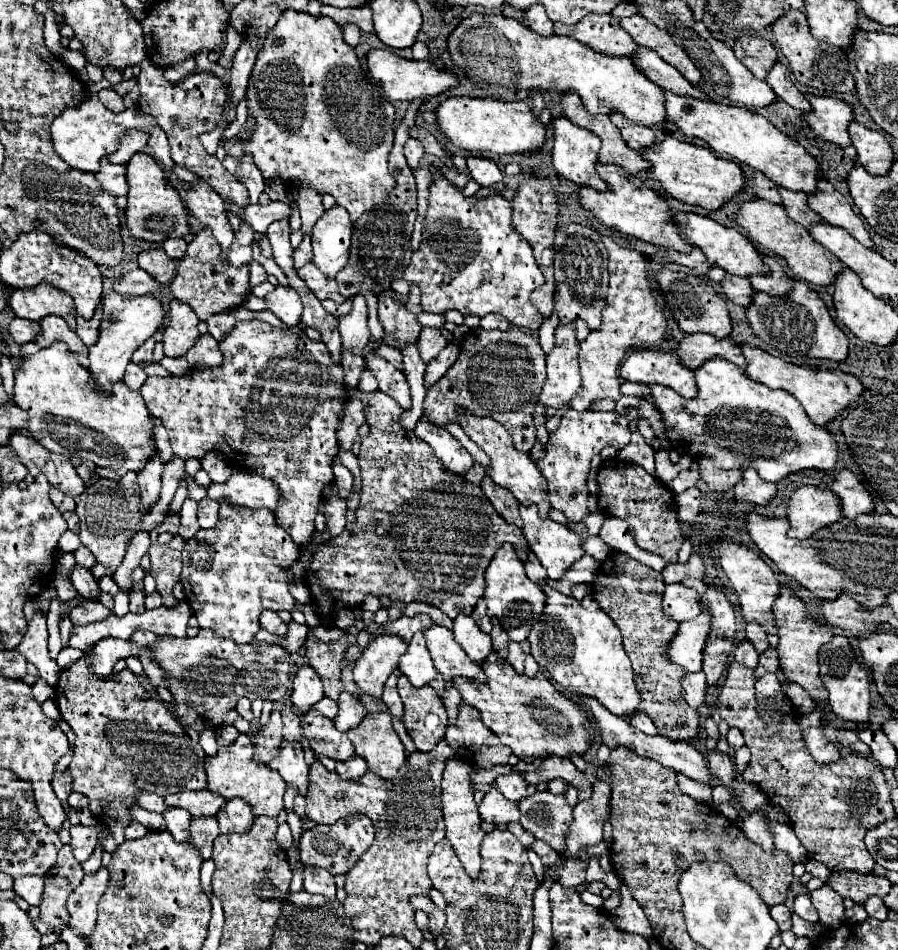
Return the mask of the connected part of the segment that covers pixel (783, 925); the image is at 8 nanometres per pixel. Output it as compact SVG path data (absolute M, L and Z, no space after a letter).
M785 904L771 906L771 918L779 924L781 930L791 930L791 910Z

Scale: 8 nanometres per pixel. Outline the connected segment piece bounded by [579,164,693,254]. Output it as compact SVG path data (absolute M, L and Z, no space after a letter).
M597 164L597 172L607 182L609 190L607 192L597 192L593 188L579 188L579 200L581 200L585 210L593 212L609 228L613 228L617 232L623 232L627 236L635 236L643 242L657 244L657 246L663 246L667 250L675 250L675 252L681 252L681 254L691 252L693 246L689 246L681 238L679 228L675 226L673 212L671 212L669 204L661 198L659 192L655 192L651 188L635 188L629 180L629 174L625 170L621 170L619 166Z

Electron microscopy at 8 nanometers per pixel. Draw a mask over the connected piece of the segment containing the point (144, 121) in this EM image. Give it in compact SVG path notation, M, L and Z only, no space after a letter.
M89 96L79 108L67 108L61 116L57 116L51 124L51 136L55 144L55 152L73 168L79 168L83 172L97 172L99 160L107 156L109 152L115 152L119 148L121 136L127 130L141 130L151 132L157 128L157 122L139 110L123 110L119 114L113 114L107 110L97 96Z

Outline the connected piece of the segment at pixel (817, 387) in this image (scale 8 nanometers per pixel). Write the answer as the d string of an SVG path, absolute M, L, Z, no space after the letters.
M743 344L741 348L743 348L743 356L747 358L745 374L755 382L761 382L769 388L785 390L791 396L795 396L803 404L811 422L815 422L819 426L833 422L847 406L851 406L863 394L863 386L859 384L859 380L855 376L849 376L843 372L831 372L831 370L815 368L815 366L787 364L781 358L775 358L775 356L767 354L755 346L749 346L749 344Z

